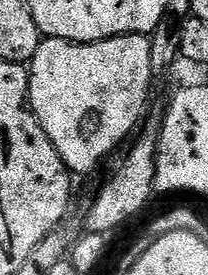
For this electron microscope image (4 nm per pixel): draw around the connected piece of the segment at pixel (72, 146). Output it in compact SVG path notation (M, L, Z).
M114 36L92 44L71 44L68 40L47 38L40 43L37 54L30 60L29 107L45 130L49 142L53 142L68 172L76 177L89 175L127 135L130 137L140 127L148 111L147 95L151 92L153 81L150 45L147 36Z

